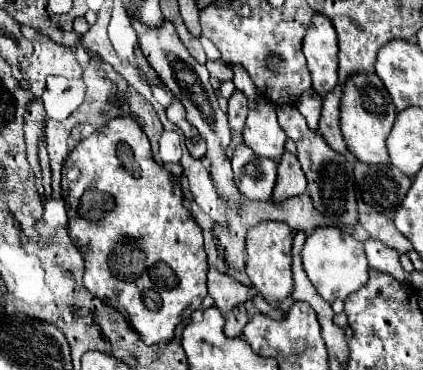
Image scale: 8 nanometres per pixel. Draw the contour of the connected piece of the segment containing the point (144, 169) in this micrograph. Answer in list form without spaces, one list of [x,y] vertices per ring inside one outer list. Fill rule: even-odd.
[[[115,117],[105,129],[81,139],[63,167],[77,167],[81,171],[79,179],[61,181],[61,189],[69,215],[69,237],[85,259],[85,287],[103,303],[125,313],[147,345],[171,341],[175,327],[199,309],[201,299],[207,295],[207,253],[203,249],[203,235],[193,215],[183,207],[179,181],[165,167],[155,163],[147,135],[131,117]],[[87,189],[97,189],[105,195],[81,199]],[[167,265],[179,281],[169,281]]]

